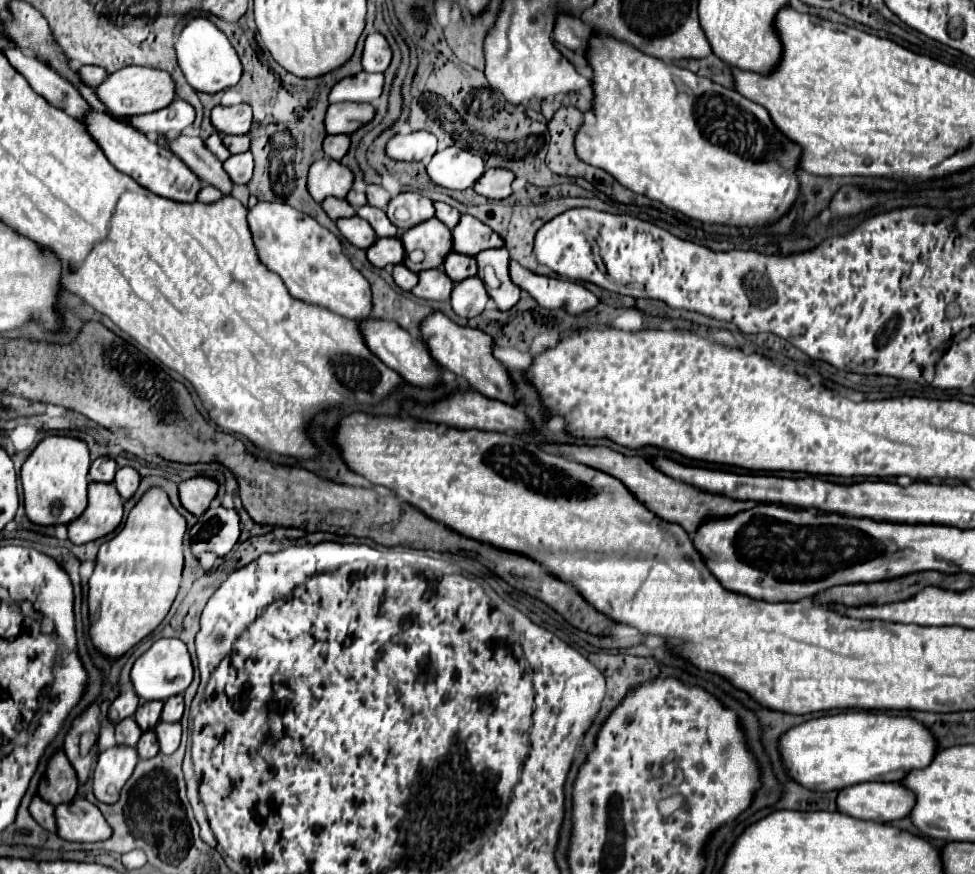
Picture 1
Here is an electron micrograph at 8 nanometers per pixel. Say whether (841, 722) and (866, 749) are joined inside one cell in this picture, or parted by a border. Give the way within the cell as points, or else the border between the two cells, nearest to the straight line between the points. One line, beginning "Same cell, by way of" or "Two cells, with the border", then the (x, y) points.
Same cell, by way of (854, 737)

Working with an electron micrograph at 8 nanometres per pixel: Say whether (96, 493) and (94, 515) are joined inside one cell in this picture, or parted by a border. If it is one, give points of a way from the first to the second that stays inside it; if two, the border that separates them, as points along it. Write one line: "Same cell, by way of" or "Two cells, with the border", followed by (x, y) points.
Same cell, by way of (96, 504)

